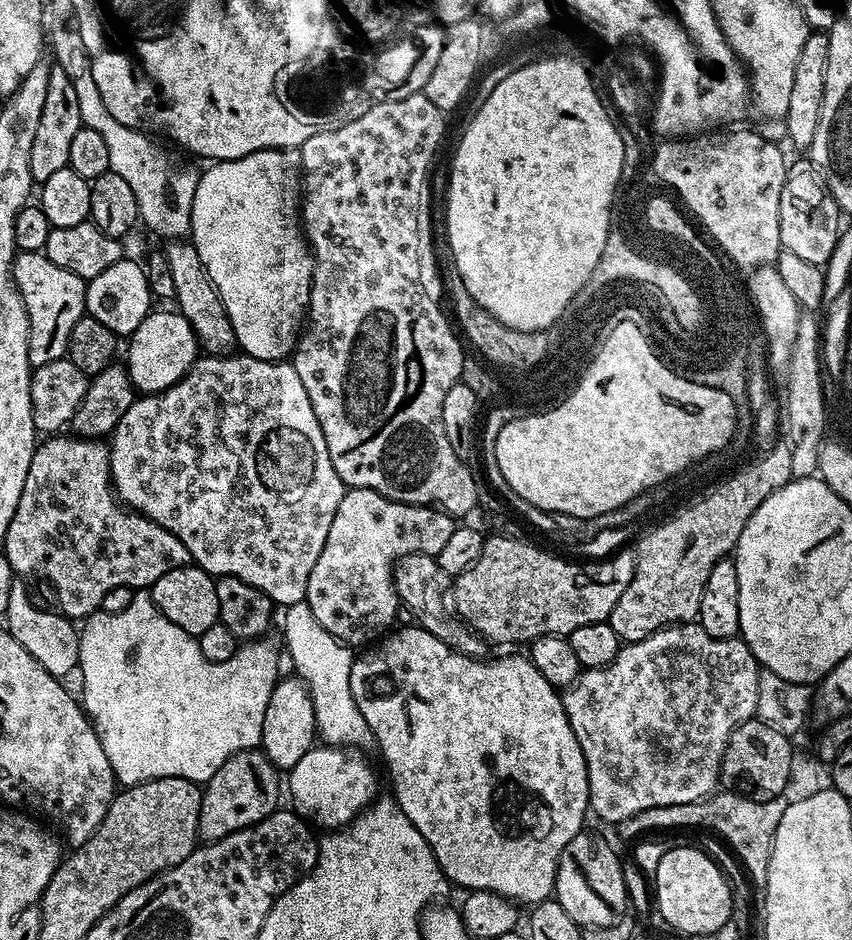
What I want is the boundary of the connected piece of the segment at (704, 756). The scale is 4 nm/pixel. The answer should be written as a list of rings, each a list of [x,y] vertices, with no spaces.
[[[699,622],[686,624],[672,624],[668,628],[660,628],[654,634],[650,634],[641,640],[634,640],[625,643],[620,652],[604,668],[589,668],[581,671],[578,679],[568,688],[563,689],[562,699],[566,718],[574,730],[574,738],[582,746],[582,754],[586,758],[588,767],[588,803],[591,815],[605,820],[608,824],[619,826],[624,821],[642,814],[651,808],[662,806],[674,806],[675,804],[693,804],[695,800],[705,799],[717,791],[716,783],[722,780],[720,764],[724,761],[726,742],[730,734],[742,722],[753,719],[758,706],[758,678],[761,674],[761,667],[756,663],[750,646],[743,638],[731,636],[730,638],[714,638],[702,630]]]

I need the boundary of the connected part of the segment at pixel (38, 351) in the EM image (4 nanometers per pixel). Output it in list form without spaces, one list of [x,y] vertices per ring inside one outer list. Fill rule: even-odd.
[[[17,251],[16,259],[12,261],[12,282],[20,291],[24,309],[28,312],[28,363],[37,368],[46,366],[46,362],[65,359],[70,330],[74,330],[74,322],[86,312],[86,281],[78,278],[78,274],[70,274],[70,270],[62,270],[62,266],[54,266],[43,251]]]

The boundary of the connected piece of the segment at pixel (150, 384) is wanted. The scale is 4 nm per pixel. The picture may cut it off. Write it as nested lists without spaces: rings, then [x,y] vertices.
[[[177,310],[171,312],[149,311],[148,316],[134,330],[128,344],[126,367],[137,393],[165,392],[190,371],[198,358],[198,345],[194,330],[186,318]]]

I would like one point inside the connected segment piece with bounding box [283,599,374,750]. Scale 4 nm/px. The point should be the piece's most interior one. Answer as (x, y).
(323, 663)

